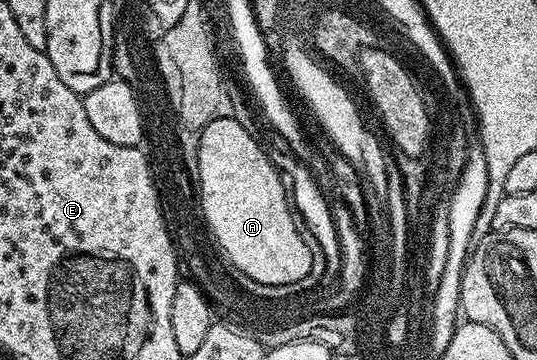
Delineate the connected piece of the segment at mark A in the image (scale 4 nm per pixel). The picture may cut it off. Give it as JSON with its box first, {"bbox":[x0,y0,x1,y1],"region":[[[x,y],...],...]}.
{"bbox":[198,118,312,287],"region":[[[236,118],[214,120],[214,124],[204,129],[198,148],[198,172],[200,203],[208,228],[233,271],[239,272],[257,287],[294,284],[310,272],[312,253],[301,236],[298,236],[298,229],[294,228],[294,210],[290,205],[289,191],[282,184],[264,149],[256,143],[254,136],[250,136],[250,132],[246,132],[246,128],[242,128],[242,124],[238,124]]]}

